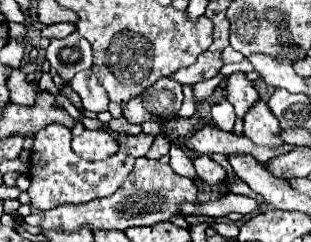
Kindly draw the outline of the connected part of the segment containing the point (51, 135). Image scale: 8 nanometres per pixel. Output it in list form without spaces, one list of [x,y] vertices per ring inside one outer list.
[[[47,125],[35,135],[29,161],[31,187],[27,189],[33,209],[47,211],[67,203],[89,203],[93,199],[113,195],[119,185],[129,177],[131,169],[135,167],[135,161],[149,151],[155,139],[155,135],[145,133],[135,137],[123,137],[119,139],[121,147],[113,157],[105,161],[81,161],[71,149],[71,137],[71,131],[63,125]]]

